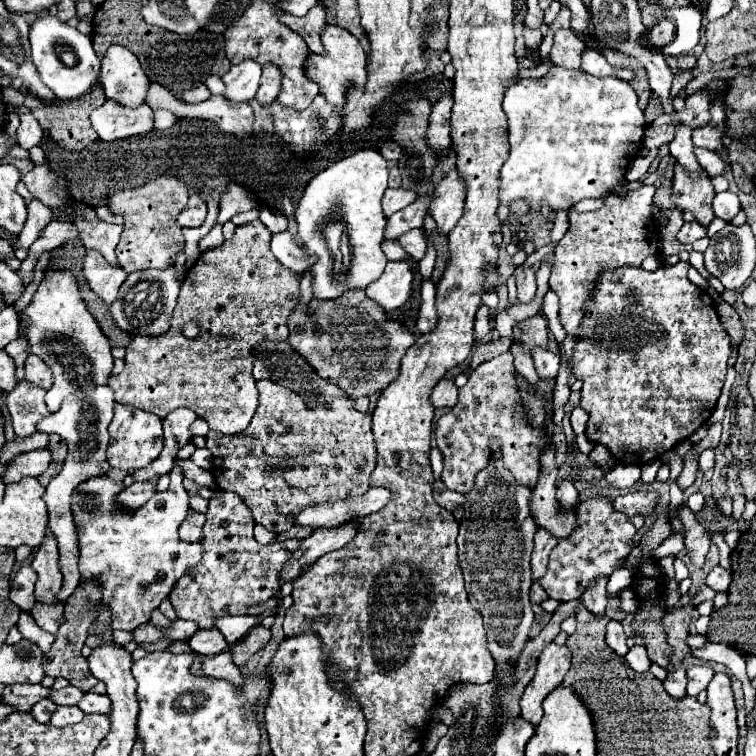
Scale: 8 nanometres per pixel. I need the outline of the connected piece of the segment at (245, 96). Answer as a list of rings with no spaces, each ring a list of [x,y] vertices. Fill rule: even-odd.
[[[244,60],[240,64],[234,64],[224,76],[226,84],[224,96],[230,102],[248,102],[256,96],[258,84],[260,84],[260,64],[256,60]]]

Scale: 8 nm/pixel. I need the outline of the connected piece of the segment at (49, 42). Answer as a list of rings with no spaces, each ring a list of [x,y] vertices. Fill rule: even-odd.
[[[56,16],[38,18],[30,28],[30,44],[32,44],[32,62],[40,74],[40,80],[56,94],[60,102],[70,102],[84,96],[100,78],[100,58],[92,48],[92,40],[86,34],[80,34],[76,28],[62,24]],[[72,52],[76,62],[68,66],[62,62],[62,54]]]

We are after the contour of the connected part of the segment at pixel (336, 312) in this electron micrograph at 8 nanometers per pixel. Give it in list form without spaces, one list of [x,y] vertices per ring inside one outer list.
[[[346,290],[340,298],[334,300],[312,300],[300,308],[296,308],[288,318],[290,328],[290,344],[296,352],[300,352],[312,368],[330,384],[336,384],[338,388],[346,390],[350,398],[370,396],[386,388],[396,376],[400,368],[400,358],[404,352],[414,344],[414,334],[410,334],[404,326],[400,326],[394,320],[388,320],[384,310],[370,300],[364,290]]]

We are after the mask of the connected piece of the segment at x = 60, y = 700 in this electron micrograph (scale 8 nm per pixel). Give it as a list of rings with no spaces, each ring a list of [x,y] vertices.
[[[66,686],[62,690],[52,690],[50,698],[56,702],[56,704],[78,704],[80,698],[82,698],[82,692],[80,688],[76,686]]]

